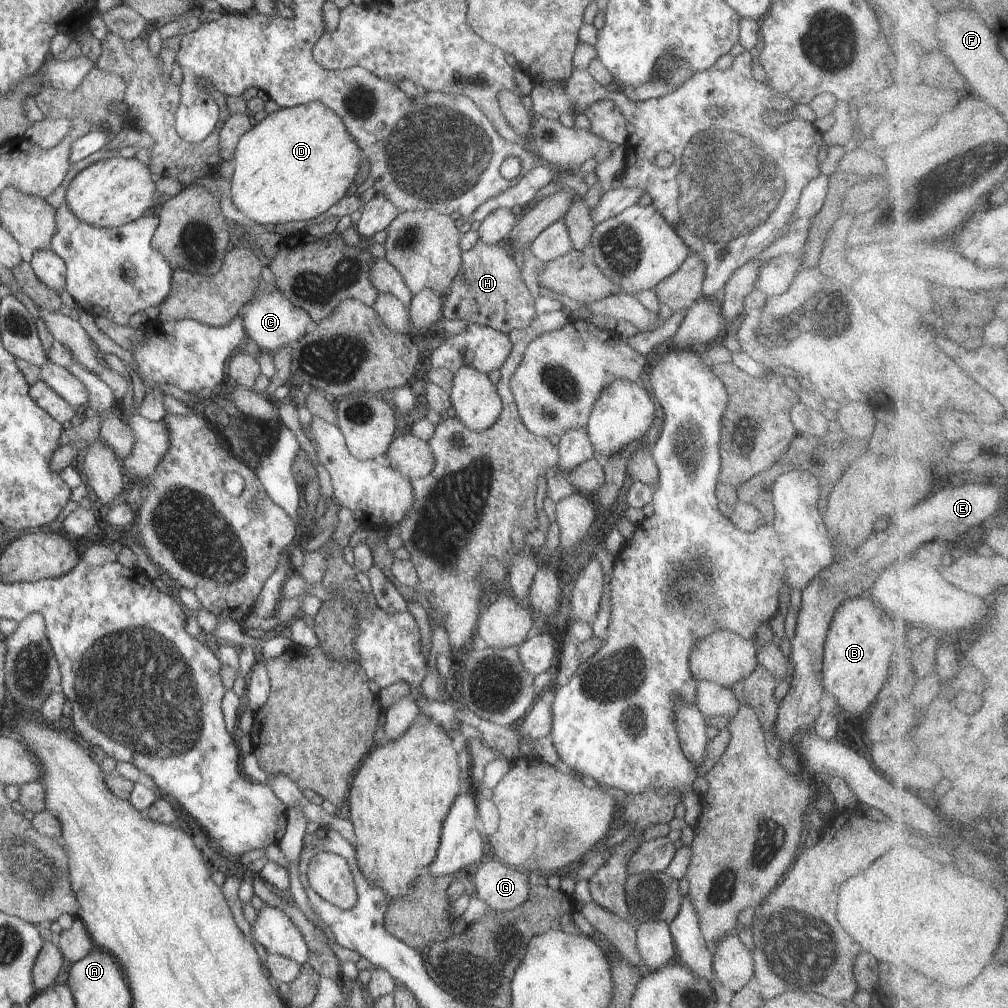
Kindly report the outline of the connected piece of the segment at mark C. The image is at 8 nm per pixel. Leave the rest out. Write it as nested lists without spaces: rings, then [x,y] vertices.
[[[269,266],[262,267],[260,275],[259,291],[256,291],[254,298],[243,306],[240,318],[250,341],[254,340],[260,348],[276,353],[280,348],[289,346],[292,341],[304,336],[311,318],[305,310],[294,307],[277,287],[276,277]]]

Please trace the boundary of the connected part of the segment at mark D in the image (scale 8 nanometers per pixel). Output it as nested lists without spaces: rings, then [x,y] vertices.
[[[313,102],[270,113],[238,141],[232,160],[234,173],[230,194],[233,205],[258,224],[308,222],[323,215],[346,195],[353,193],[356,172],[365,152],[352,138],[341,118],[324,104]]]

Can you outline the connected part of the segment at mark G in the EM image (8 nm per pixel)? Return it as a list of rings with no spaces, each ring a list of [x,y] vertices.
[[[498,860],[480,864],[476,875],[470,879],[478,890],[478,897],[492,910],[511,911],[529,899],[528,872]]]

